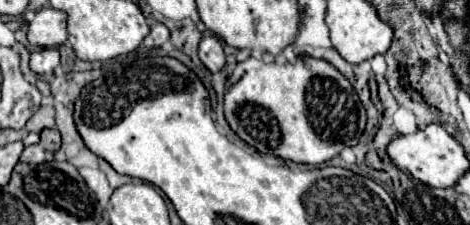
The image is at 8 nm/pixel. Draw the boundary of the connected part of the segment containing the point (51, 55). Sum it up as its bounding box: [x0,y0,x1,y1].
[29,48,59,76]

